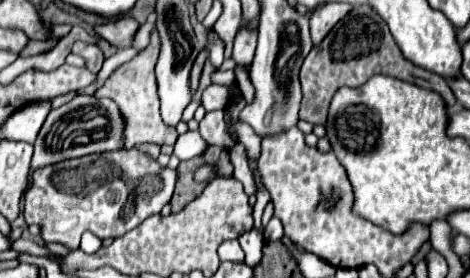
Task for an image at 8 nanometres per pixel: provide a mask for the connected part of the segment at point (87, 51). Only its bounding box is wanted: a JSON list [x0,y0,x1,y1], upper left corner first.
[74,42,104,74]

